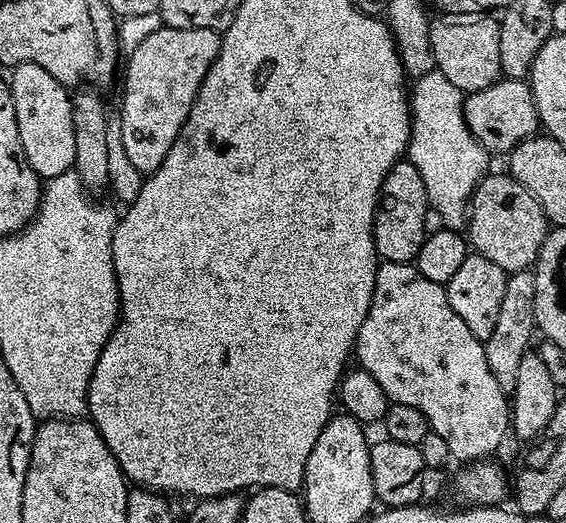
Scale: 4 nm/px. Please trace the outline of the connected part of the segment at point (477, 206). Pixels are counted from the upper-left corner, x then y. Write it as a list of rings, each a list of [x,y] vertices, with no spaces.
[[[507,173],[485,174],[476,184],[466,224],[466,238],[477,255],[494,261],[503,271],[526,271],[535,264],[550,230],[542,205],[519,181]]]

